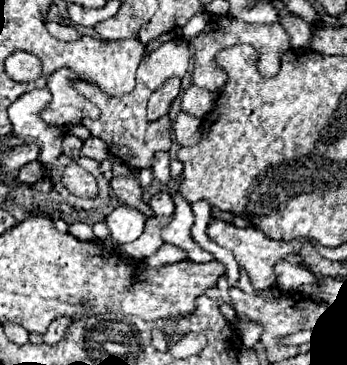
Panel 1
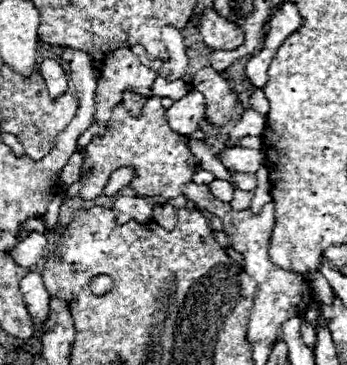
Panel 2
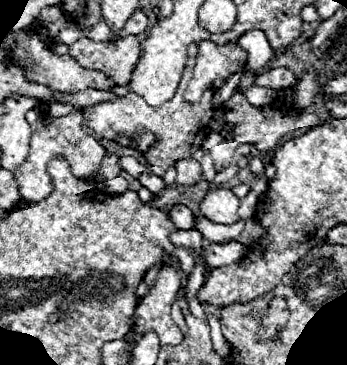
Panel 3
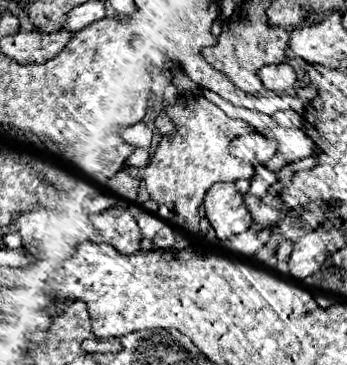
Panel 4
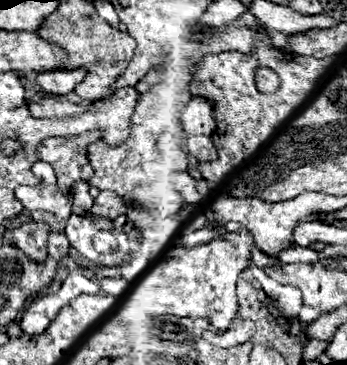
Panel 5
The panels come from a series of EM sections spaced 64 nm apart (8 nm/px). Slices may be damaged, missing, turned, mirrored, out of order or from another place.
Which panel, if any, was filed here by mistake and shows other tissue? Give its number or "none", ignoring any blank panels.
none

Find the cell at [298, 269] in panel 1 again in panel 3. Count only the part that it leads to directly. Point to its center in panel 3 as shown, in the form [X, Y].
[146, 351]

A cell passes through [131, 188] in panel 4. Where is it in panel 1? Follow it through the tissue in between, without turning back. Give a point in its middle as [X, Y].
[188, 131]

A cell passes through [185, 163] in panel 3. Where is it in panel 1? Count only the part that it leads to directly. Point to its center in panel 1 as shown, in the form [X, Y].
[127, 188]

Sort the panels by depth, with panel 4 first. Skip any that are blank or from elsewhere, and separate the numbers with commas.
4, 2, 5, 1, 3

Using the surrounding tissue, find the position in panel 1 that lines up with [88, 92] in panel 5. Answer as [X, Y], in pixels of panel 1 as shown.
[105, 32]

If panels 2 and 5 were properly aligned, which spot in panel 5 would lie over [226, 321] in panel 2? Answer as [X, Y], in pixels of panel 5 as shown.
[295, 176]

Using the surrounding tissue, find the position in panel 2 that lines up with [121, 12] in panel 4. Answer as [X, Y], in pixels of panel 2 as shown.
[37, 251]

